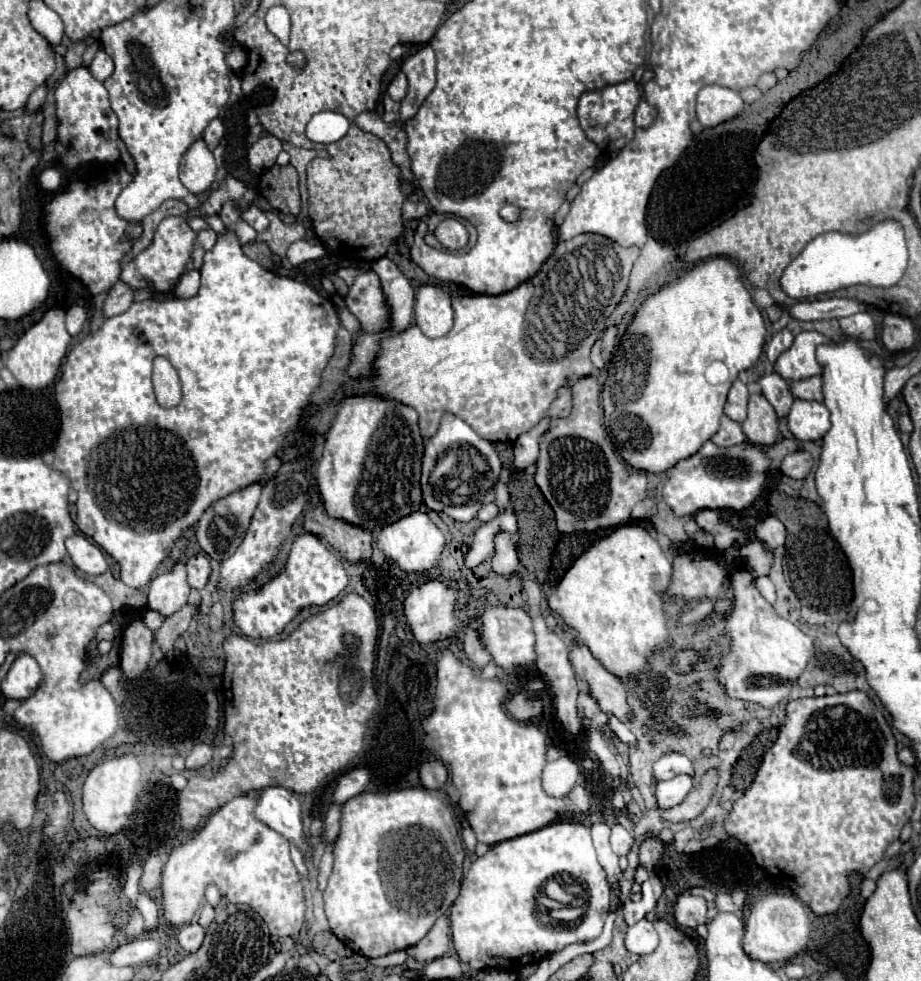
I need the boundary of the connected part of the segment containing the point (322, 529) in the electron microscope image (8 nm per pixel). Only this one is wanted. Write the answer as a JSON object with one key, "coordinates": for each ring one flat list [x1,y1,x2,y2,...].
{"coordinates":[[312,494,314,508,306,512,304,526,314,532,318,538,328,542,336,552,340,552,342,560,346,562,362,562,370,560,372,556,372,534,364,532,358,526,352,526,342,520,332,520,318,498,318,494]]}

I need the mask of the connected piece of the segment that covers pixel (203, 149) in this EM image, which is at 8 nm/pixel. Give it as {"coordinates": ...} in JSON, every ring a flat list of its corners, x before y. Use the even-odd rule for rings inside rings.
{"coordinates":[[198,138,182,156,180,162,180,182,192,192,192,194,204,194,216,178,216,164,214,156,204,144,202,138]]}

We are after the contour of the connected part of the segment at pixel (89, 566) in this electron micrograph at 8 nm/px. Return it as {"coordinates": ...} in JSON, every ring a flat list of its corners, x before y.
{"coordinates":[[74,534,66,540,66,550,72,558,72,562,86,574,104,574,108,570,108,562,100,550,90,538,84,534]]}

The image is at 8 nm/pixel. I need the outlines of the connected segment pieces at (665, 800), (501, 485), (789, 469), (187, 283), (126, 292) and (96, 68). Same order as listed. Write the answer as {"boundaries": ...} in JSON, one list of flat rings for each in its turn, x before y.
{"boundaries":[[[676,776,672,780,660,780,656,784,656,806,662,810,678,806,690,792,692,784,694,784,692,776]],[[506,466,502,468,500,478,496,484,496,500,495,504,498,504,500,508,506,508,510,506,508,482,509,482,510,472]],[[798,450,798,452,788,454,788,456,784,458,780,470,782,470,786,476,790,476,790,478,802,480,802,478,806,478,808,472,812,470,812,464,814,464,812,456,810,456,808,452,804,452,804,450]],[[190,270,180,278,174,294,178,298,192,298,192,296,198,294,198,288,200,288,200,272,198,270]],[[118,280,110,288,110,292,106,294,106,300,102,304,102,316,112,318,112,316,116,316,120,312,126,312,130,308,130,304,132,304,132,294,134,294,134,290,128,288,122,280]],[[100,48,98,52,96,52,96,56,94,56,94,60,92,60,92,64,90,64,90,72,92,72,92,76,96,78,96,80,106,80,112,72,114,72,114,62,112,62,112,58]]]}

